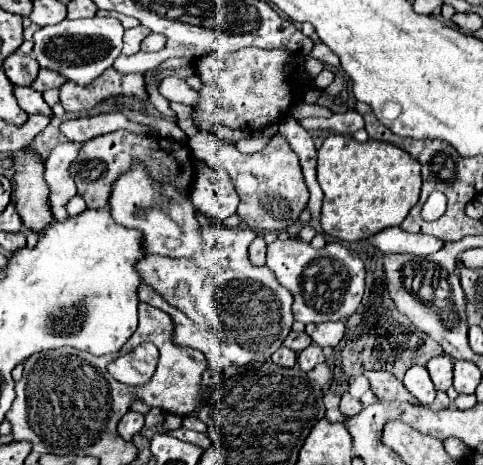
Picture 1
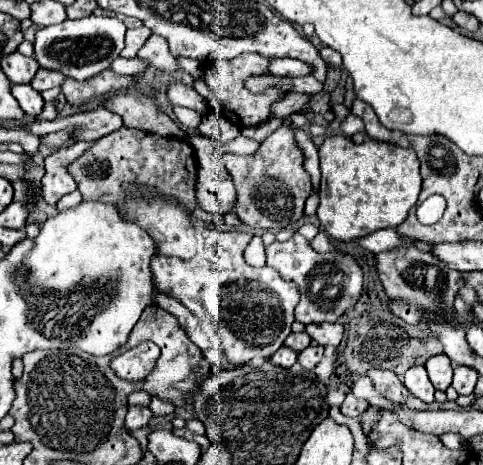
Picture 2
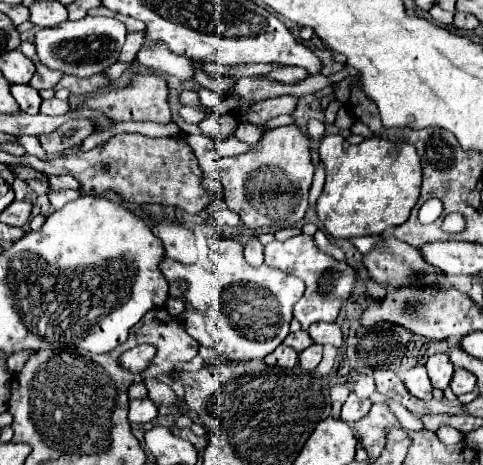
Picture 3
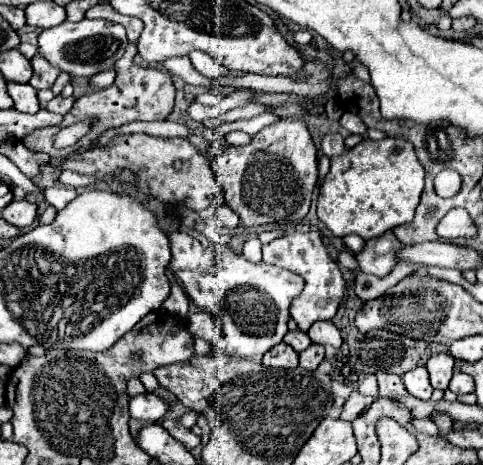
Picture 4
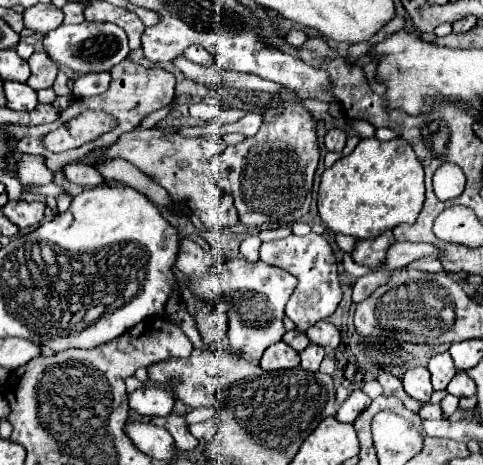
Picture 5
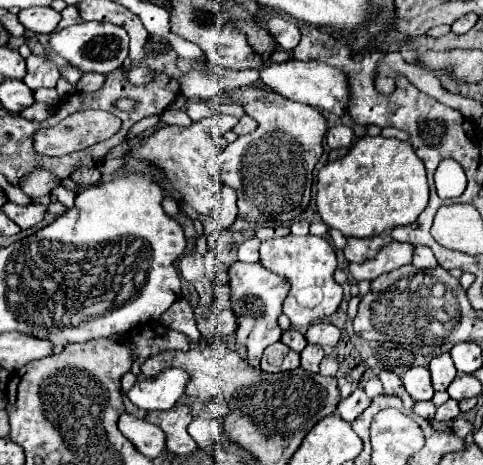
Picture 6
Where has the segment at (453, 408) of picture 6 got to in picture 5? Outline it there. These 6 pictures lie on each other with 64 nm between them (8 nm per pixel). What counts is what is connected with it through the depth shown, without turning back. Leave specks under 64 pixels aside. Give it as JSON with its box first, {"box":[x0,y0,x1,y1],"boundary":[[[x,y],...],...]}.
{"box":[440,393,459,417],"boundary":[[[448,393],[441,401],[440,406],[444,412],[444,415],[446,417],[450,417],[459,409],[459,398]]]}

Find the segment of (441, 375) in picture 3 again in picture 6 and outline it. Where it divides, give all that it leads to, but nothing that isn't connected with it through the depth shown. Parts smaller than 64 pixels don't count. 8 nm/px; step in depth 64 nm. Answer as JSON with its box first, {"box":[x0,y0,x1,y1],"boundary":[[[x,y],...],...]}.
{"box":[428,352,458,390],"boundary":[[[448,352],[436,356],[436,358],[430,362],[428,368],[430,368],[430,372],[432,372],[432,386],[434,386],[434,390],[446,390],[448,384],[450,384],[450,382],[454,380],[454,376],[458,374]]]}

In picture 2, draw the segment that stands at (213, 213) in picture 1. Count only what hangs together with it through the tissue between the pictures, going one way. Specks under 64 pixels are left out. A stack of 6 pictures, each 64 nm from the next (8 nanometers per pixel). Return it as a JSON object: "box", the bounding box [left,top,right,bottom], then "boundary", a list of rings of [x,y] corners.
{"box":[188,134,236,216],"boundary":[[[192,134],[188,142],[196,150],[198,160],[198,184],[196,184],[198,208],[218,216],[232,212],[232,208],[236,206],[236,188],[230,174],[220,164],[218,156],[212,152],[212,140],[200,134]]]}

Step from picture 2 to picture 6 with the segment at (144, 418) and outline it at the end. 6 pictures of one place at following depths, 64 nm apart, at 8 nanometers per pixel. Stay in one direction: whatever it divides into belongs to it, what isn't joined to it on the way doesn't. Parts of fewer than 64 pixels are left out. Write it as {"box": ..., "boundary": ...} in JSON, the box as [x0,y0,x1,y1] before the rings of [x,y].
{"box":[128,368,188,412],"boundary":[[[178,368],[164,370],[156,378],[138,380],[134,388],[128,392],[128,398],[134,406],[146,412],[170,410],[176,404],[176,400],[182,396],[186,382],[188,382],[188,374],[184,370]]]}

